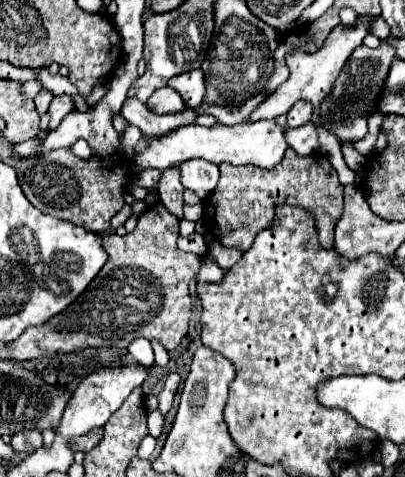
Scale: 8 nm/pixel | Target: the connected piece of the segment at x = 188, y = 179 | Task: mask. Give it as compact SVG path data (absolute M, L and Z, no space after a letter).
M188 159L180 163L180 171L182 171L182 185L186 189L196 191L202 199L206 199L218 183L218 165L208 163L204 159Z

